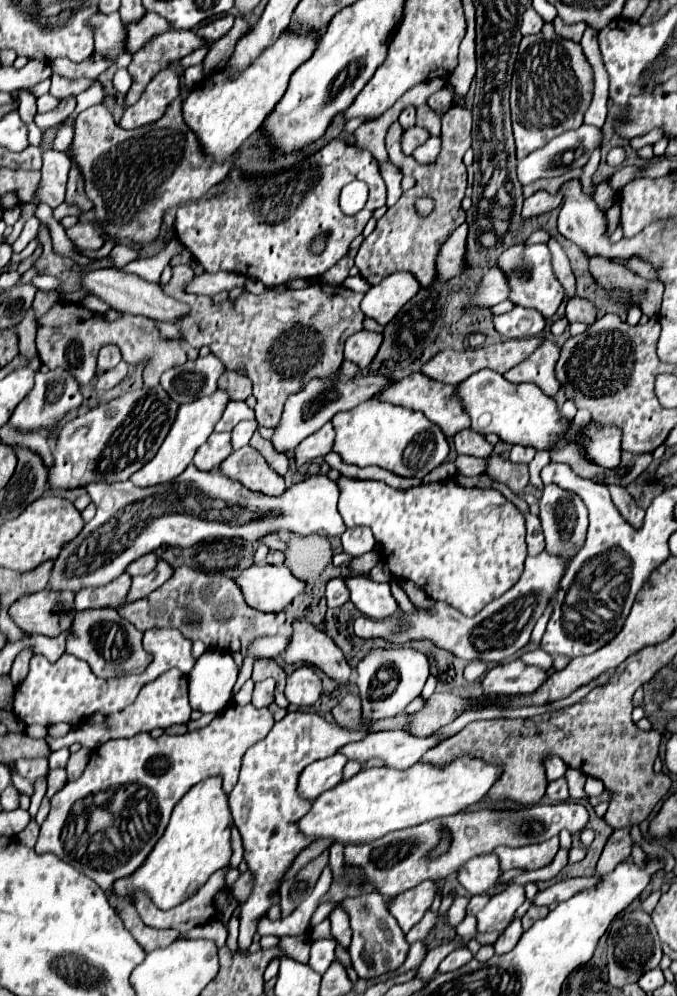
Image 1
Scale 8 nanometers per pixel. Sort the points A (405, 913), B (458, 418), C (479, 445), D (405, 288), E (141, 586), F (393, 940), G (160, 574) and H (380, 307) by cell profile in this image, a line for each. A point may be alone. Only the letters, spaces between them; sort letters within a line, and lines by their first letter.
A
B
C
D H
E G
F

